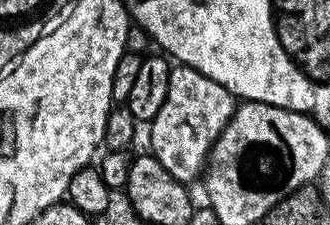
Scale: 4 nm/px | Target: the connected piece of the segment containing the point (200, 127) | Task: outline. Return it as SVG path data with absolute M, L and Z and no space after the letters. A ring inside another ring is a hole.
M182 65L172 66L169 73L169 90L157 117L149 124L151 130L150 154L155 156L177 181L191 185L204 174L211 146L233 117L237 106L236 96L229 89L217 85L197 69Z

